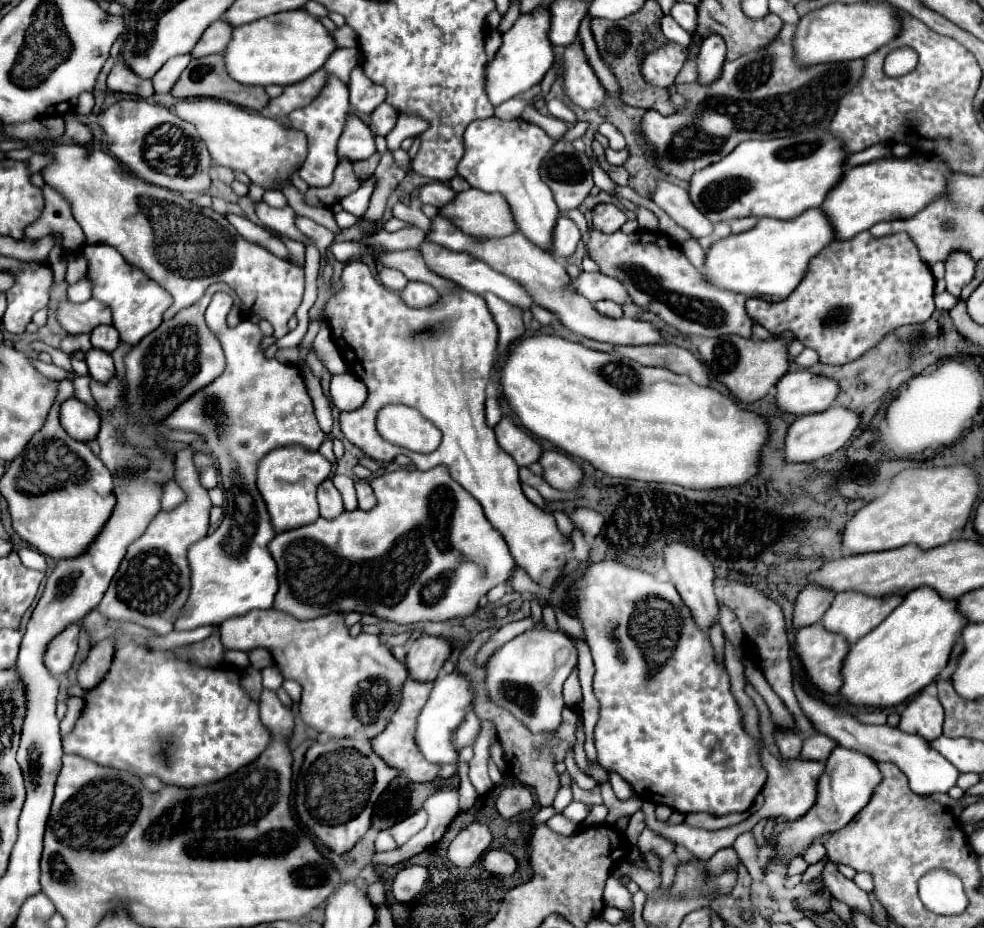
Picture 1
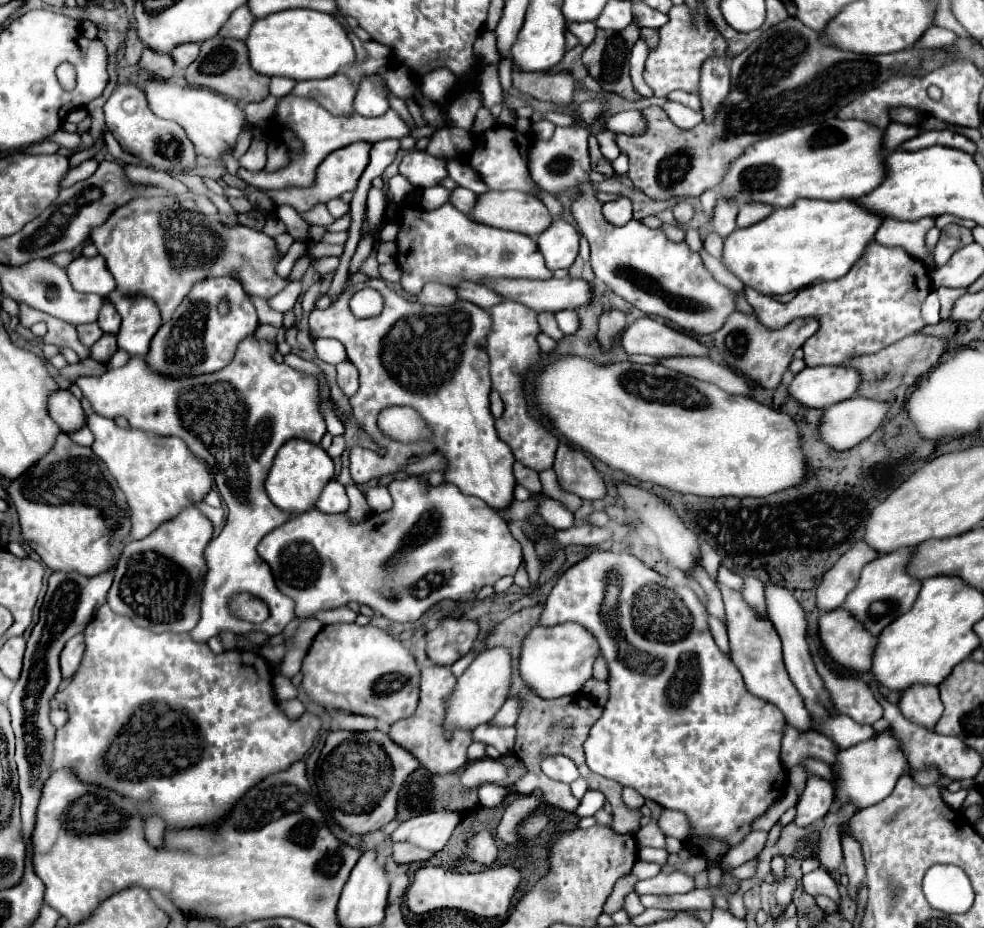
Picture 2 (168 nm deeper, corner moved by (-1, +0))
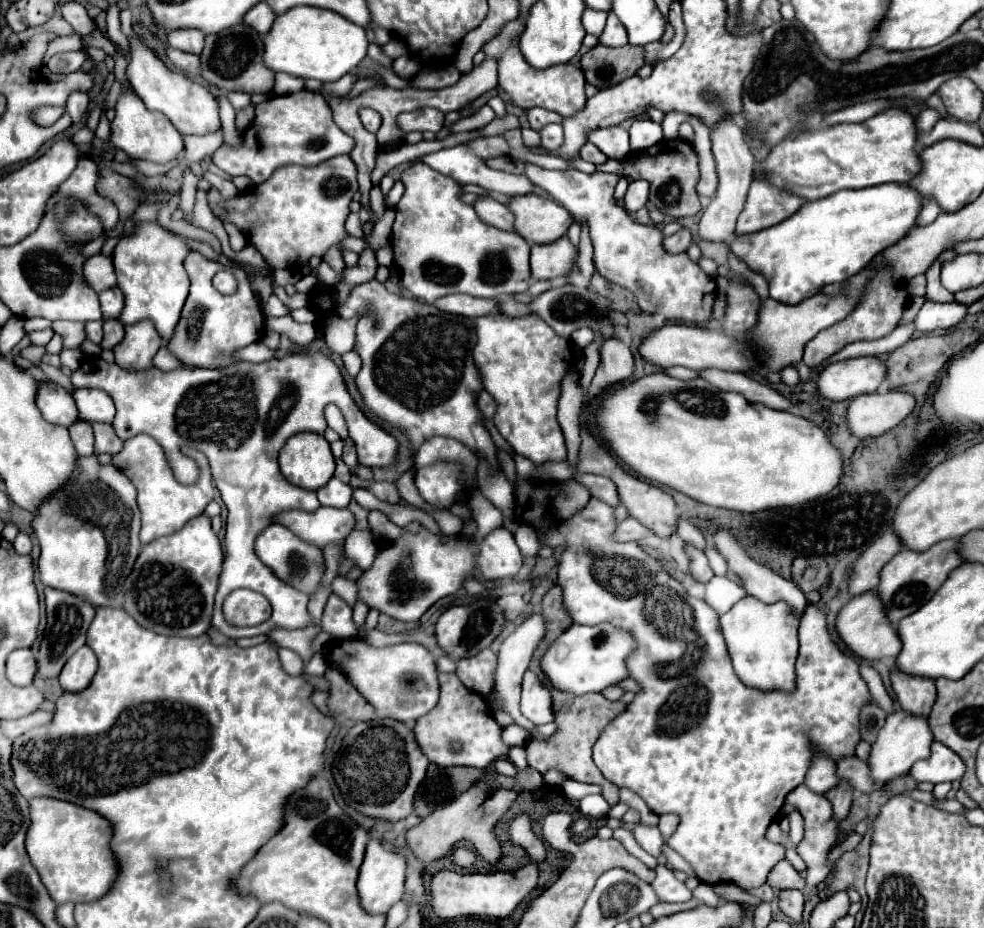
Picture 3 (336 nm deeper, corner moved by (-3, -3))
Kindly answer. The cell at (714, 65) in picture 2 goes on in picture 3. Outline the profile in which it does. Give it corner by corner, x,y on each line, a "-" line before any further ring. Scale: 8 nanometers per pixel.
731,115
723,117
715,123
711,129
711,143
713,143
713,157
717,163
717,175
719,175
719,187
715,197
711,199
709,207
703,211
703,217
699,221
699,235
709,241
729,241
735,235
735,223
739,213
743,211
745,197
749,191
749,185
753,181
753,167
755,167
755,155
751,147
745,141
743,129
735,125
735,119

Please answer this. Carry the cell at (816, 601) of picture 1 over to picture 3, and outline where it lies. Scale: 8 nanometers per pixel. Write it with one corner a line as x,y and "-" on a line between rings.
887,531
883,537
873,541
859,555
855,565
851,567
851,575
849,575
849,581
847,581
849,595
855,597
855,595
861,595
861,593
875,589
877,583
879,583
879,571
899,551
901,551
901,543
895,537
895,533
891,533
891,531

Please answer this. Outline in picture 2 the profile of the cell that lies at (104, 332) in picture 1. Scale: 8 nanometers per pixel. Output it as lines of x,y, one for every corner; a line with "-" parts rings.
105,298
103,306
101,306
101,310
99,310
99,320
97,320
97,324
101,326
103,332
109,332
109,334
117,334
117,332
119,332
121,318
119,318
119,314
117,314
117,310
113,308
113,304
111,304
109,298

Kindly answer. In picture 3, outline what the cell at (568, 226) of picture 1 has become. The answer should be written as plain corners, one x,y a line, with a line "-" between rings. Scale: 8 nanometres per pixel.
561,237
553,243
531,247
531,275
535,279
565,277
577,269
579,247

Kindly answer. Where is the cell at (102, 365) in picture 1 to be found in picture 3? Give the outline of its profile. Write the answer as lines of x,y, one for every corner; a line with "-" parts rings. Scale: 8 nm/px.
105,321
103,331
105,331
105,335
103,335
103,341
99,343
101,349
113,349
125,335
123,323
119,323
119,321

